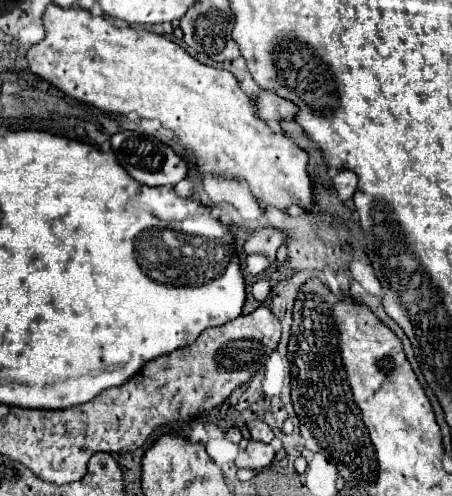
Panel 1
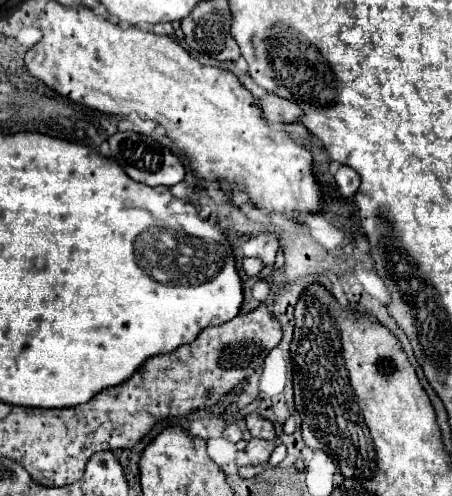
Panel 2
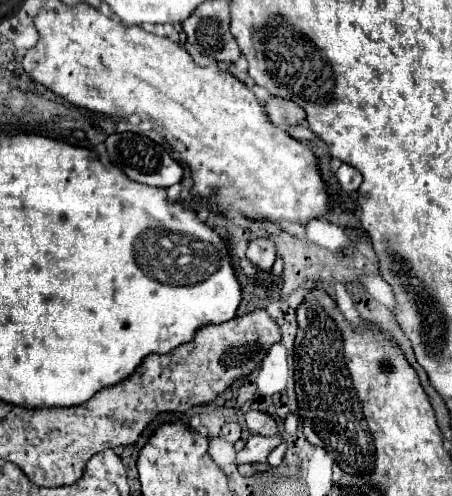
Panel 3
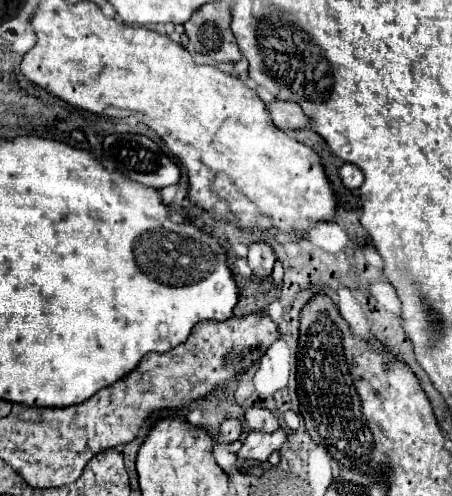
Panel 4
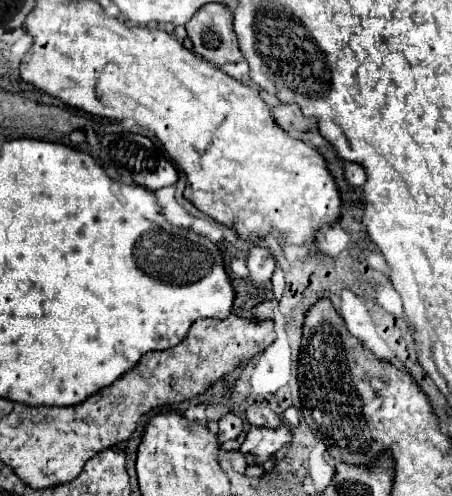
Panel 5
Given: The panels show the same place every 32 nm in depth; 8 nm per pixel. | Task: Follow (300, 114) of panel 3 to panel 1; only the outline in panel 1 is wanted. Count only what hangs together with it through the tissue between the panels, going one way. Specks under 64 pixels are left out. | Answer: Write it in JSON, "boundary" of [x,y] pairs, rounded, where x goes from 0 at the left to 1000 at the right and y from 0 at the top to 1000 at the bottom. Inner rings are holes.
{"boundary":[[[575,181],[571,194],[562,194],[562,210],[566,210],[566,230],[588,246],[646,242],[659,226],[659,218],[642,202],[619,198],[611,185],[593,181]]]}

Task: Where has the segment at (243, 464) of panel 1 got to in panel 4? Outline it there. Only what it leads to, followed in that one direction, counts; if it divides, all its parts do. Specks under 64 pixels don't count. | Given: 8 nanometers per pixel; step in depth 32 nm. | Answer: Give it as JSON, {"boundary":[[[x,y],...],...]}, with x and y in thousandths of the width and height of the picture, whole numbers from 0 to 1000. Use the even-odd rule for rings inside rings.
{"boundary":[[[615,867],[606,875],[588,871],[553,871],[549,883],[540,887],[540,899],[527,911],[531,927],[566,927],[566,931],[588,931],[593,919],[615,907],[633,891],[633,867]]]}

